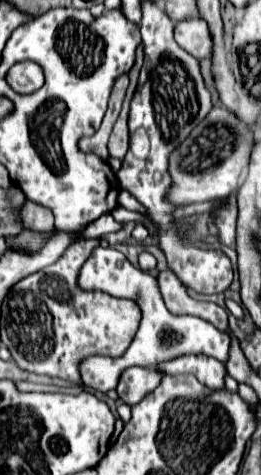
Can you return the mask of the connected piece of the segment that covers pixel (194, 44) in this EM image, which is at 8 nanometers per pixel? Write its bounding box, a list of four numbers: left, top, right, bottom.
[174,19,210,59]

